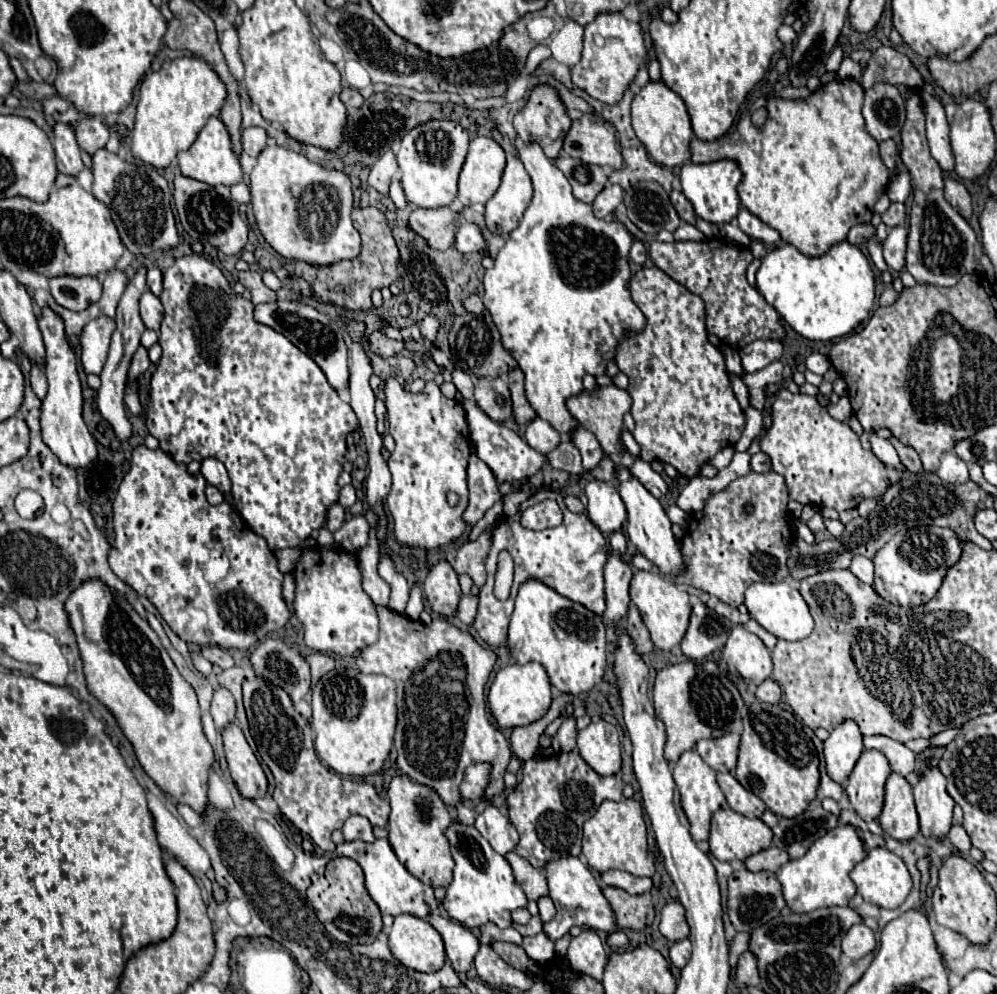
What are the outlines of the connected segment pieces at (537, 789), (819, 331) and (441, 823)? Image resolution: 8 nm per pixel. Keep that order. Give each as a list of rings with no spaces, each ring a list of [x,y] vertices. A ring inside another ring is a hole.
[[[578,749],[526,761],[518,785],[508,795],[508,817],[520,833],[516,853],[538,869],[544,869],[548,861],[578,857],[582,853],[582,825],[606,799],[622,799],[622,779],[616,775],[600,777],[580,757]]]
[[[848,241],[832,245],[826,255],[816,259],[784,243],[768,251],[762,259],[756,273],[756,287],[796,333],[812,341],[828,341],[850,333],[870,315],[876,299],[871,263]]]
[[[396,775],[388,787],[388,799],[392,805],[388,839],[400,863],[426,885],[448,885],[454,869],[450,841],[446,837],[446,831],[452,825],[452,815],[440,795],[428,785],[410,779],[408,775]]]

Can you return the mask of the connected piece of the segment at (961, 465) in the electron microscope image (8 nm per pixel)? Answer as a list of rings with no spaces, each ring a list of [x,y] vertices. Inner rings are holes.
[[[948,451],[948,453],[942,455],[942,459],[940,459],[938,477],[944,479],[946,483],[966,483],[970,475],[968,475],[966,463],[964,463],[954,451]]]

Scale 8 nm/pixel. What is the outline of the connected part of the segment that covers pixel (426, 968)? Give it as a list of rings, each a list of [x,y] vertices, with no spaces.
[[[410,913],[394,919],[390,949],[402,965],[422,973],[434,973],[446,961],[442,935],[428,921]]]

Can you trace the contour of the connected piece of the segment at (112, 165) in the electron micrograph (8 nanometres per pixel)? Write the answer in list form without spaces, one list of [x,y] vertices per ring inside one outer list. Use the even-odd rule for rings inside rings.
[[[98,149],[92,155],[92,193],[96,199],[106,203],[112,209],[112,219],[120,231],[122,243],[134,255],[148,255],[162,247],[174,247],[178,243],[178,233],[170,209],[170,189],[166,179],[148,165],[128,163],[116,153]]]

